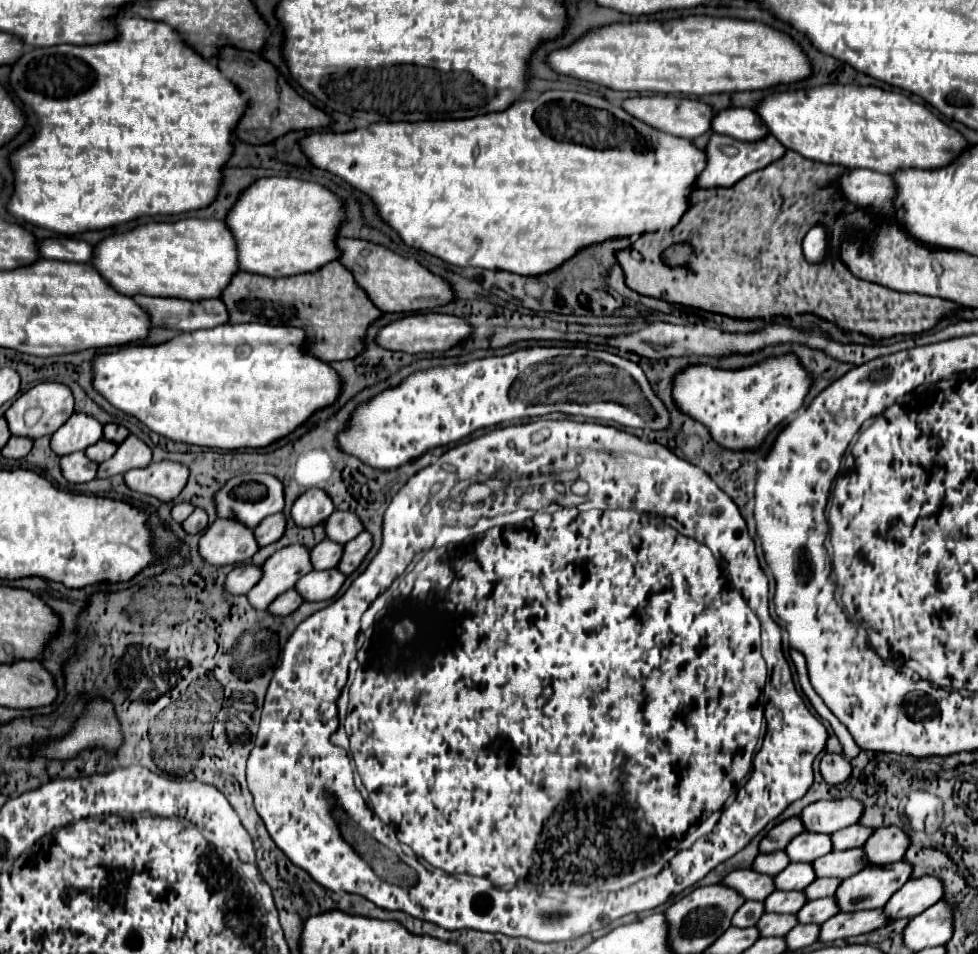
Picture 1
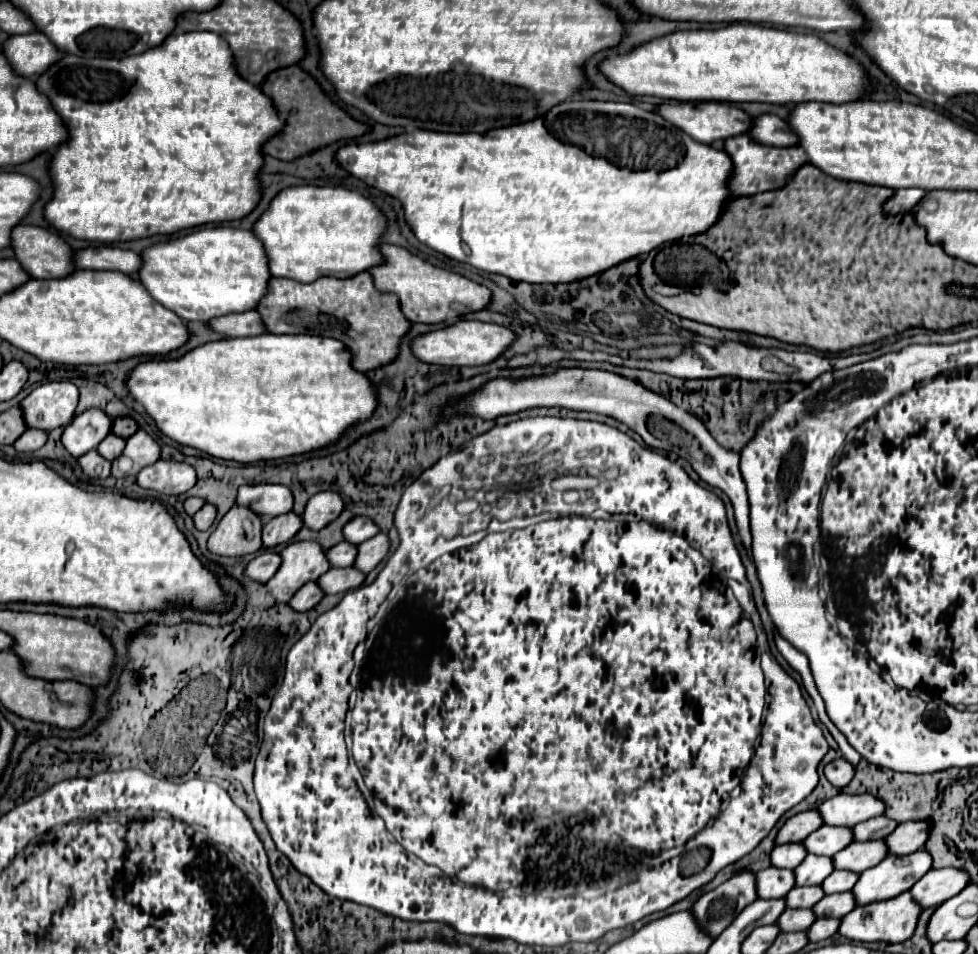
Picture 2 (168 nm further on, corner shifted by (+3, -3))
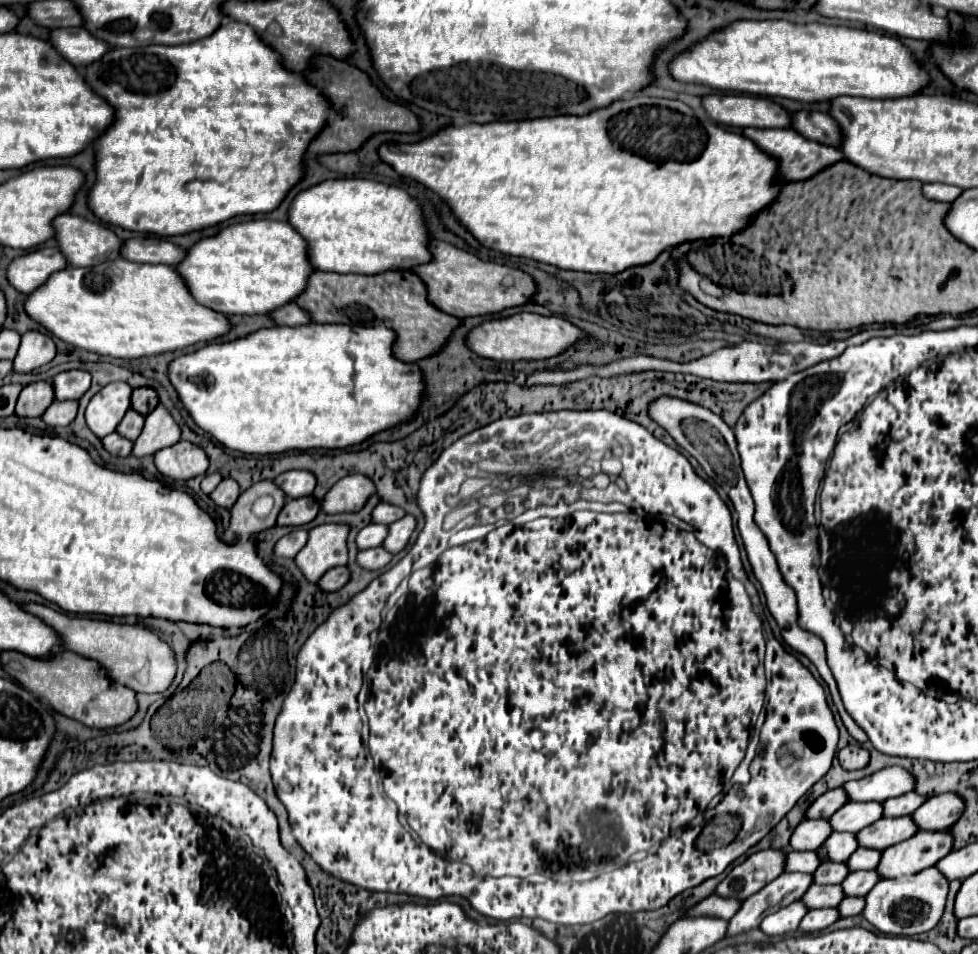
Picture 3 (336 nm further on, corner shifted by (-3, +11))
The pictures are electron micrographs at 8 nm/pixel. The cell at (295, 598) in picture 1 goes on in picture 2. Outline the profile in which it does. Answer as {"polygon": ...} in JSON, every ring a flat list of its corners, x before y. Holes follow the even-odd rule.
{"polygon":[[307,582,305,586,301,586,301,590,297,590,297,594,289,600,289,606,297,612,307,612,311,610,317,602,321,602,321,590,315,582]]}

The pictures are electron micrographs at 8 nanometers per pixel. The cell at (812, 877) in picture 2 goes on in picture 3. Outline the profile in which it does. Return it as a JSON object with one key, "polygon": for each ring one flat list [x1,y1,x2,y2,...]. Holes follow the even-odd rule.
{"polygon":[[833,832,833,836,825,842,823,848,819,848,821,860,833,860,833,862,847,862,849,856,859,848,855,834,851,832]]}

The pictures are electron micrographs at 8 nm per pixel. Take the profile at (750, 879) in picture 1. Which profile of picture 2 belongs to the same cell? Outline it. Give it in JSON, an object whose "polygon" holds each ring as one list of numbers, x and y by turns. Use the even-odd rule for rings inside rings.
{"polygon":[[765,868,765,870,757,872,755,878,757,878,757,896,759,898,783,898,795,886,793,870]]}

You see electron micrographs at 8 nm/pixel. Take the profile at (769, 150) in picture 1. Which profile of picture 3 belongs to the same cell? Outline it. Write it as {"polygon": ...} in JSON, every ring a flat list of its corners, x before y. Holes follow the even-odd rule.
{"polygon":[[745,128,743,134,753,140,763,152,779,160,779,174,783,180,807,180,807,176,815,176,819,168,827,168,827,164,835,164,835,160,845,160,839,148,807,140,791,128]]}

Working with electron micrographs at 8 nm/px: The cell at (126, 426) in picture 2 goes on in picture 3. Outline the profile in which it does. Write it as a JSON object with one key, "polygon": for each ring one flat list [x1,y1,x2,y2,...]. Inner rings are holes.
{"polygon":[[143,386,143,388,133,390,133,398,131,398,131,402,133,402,131,408,139,410,143,416,147,416,147,414,159,404,159,396,157,396,157,392,155,392,153,388]]}

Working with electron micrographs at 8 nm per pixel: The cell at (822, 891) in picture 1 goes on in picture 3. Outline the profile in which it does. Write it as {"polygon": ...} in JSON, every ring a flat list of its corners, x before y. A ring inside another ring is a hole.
{"polygon":[[857,848,857,852,851,854,851,858,847,860,847,866,855,872,855,870,873,870,879,864,879,856,883,852,875,850,875,848]]}

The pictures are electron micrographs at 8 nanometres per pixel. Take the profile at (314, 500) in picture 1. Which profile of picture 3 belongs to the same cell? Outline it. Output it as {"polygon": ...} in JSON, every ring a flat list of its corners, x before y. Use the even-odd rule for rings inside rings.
{"polygon":[[351,474,341,478,325,496,321,510,327,514,337,512,359,512,369,496,375,494,375,484,363,474]]}

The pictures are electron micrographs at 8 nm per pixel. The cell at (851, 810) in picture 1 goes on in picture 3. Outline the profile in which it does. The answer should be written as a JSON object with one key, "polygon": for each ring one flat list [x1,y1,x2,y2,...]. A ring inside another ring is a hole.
{"polygon":[[891,766,891,768,883,768,875,774,871,774,867,778,847,782,843,788,847,790,851,800,883,802,887,798,895,798,905,792,911,792,915,788,915,778,905,768]]}

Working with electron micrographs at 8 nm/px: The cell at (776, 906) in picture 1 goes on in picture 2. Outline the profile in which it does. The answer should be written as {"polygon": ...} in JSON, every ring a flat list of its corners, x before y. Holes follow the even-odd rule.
{"polygon":[[805,886,805,888,793,888,785,896,787,908,813,908,817,900,821,900,825,894,821,886]]}

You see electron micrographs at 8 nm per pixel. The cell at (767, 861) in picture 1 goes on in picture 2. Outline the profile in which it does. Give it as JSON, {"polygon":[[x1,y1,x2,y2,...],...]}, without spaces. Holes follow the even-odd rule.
{"polygon":[[783,844,783,846,775,846,771,852,771,866,775,868,797,868,803,858,807,856,805,848,801,844]]}

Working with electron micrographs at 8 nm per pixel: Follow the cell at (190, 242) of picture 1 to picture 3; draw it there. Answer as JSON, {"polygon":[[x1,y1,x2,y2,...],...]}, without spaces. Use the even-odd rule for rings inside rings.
{"polygon":[[249,220,231,224,221,230,221,234,199,240,193,248,189,248,187,258,175,266,177,272,187,280,191,294,205,306,223,312,223,314,247,314,247,316,265,316,281,308,283,304,291,304,299,294,307,288,307,280,313,274,313,266,307,256,307,242,301,238,297,230,289,222,277,220]]}

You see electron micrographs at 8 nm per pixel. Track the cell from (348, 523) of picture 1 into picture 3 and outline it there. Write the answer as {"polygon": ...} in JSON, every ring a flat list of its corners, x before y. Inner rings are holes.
{"polygon":[[379,502,377,508,373,510,373,522,381,522,381,524,393,524,395,520,403,518,407,512,399,506,387,504,387,502]]}

